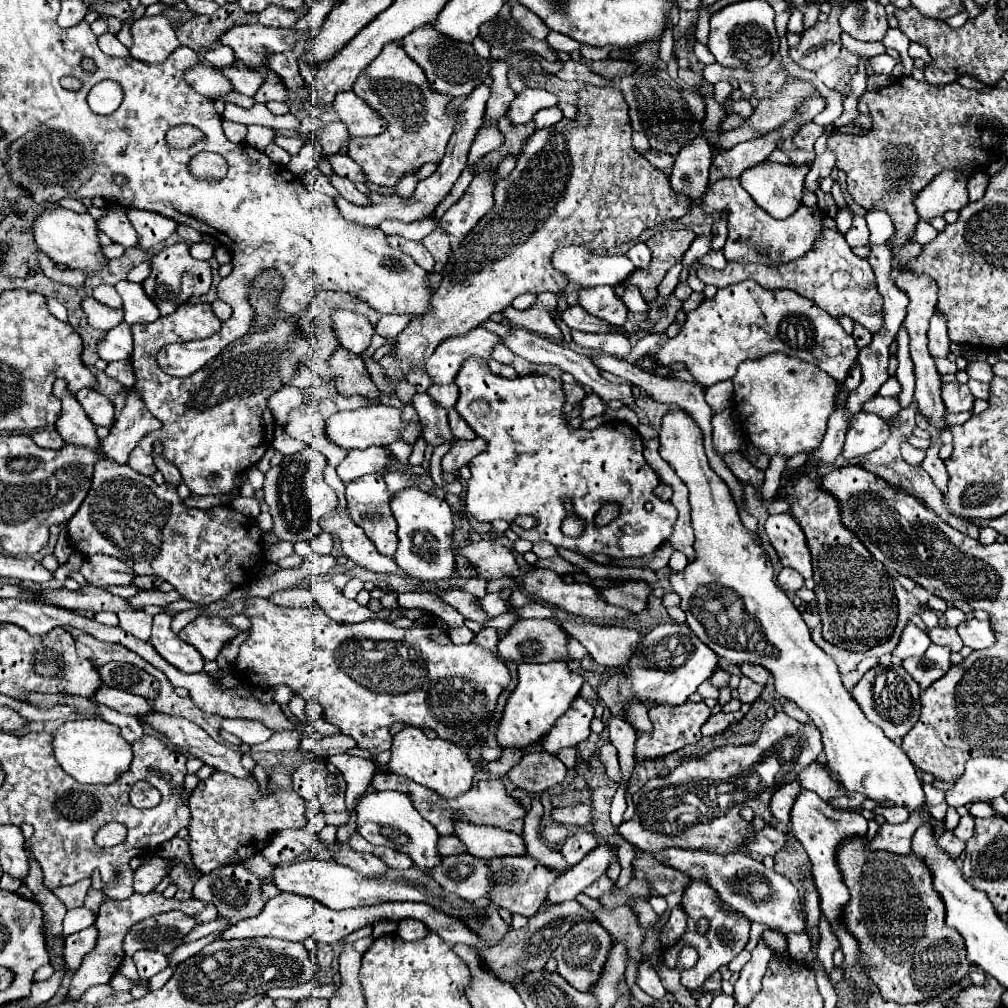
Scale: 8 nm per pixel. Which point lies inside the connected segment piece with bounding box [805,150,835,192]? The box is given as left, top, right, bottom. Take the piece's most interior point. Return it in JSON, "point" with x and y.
{"point":[823,164]}

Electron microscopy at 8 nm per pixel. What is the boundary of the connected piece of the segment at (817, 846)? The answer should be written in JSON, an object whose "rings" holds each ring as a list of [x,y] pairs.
{"rings":[[[801,790],[799,796],[795,798],[793,808],[791,808],[791,834],[803,844],[803,848],[807,850],[809,860],[813,864],[813,878],[815,878],[815,886],[817,886],[819,896],[821,896],[821,910],[827,916],[827,920],[831,922],[831,928],[835,930],[835,934],[839,938],[839,946],[841,946],[841,950],[845,954],[845,972],[859,986],[857,990],[853,990],[853,994],[857,996],[857,992],[863,992],[865,996],[869,996],[877,988],[869,980],[869,976],[865,974],[865,966],[857,958],[857,954],[859,954],[857,940],[841,924],[841,908],[849,900],[849,890],[843,884],[841,872],[839,872],[839,868],[835,864],[835,850],[837,850],[837,846],[845,838],[865,836],[867,834],[867,820],[859,812],[835,812],[835,808],[831,808],[827,802],[823,802],[815,792]]]}

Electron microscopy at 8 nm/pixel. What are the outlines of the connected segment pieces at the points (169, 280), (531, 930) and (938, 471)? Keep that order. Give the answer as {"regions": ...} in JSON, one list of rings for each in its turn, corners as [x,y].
{"regions":[[[[179,242],[179,244],[167,246],[163,252],[155,254],[151,258],[151,276],[143,282],[145,294],[161,310],[161,316],[173,314],[187,300],[191,300],[195,296],[207,294],[209,288],[211,288],[211,268],[209,268],[209,262],[201,262],[201,260],[191,258],[187,242]]],[[[567,900],[561,904],[549,904],[545,910],[537,912],[535,916],[529,918],[527,926],[521,930],[511,930],[511,936],[507,940],[501,940],[495,948],[481,948],[479,956],[483,958],[485,966],[495,972],[499,978],[507,982],[515,982],[529,970],[541,970],[553,950],[559,946],[561,938],[579,922],[595,922],[597,914],[581,906],[577,900]]],[[[917,412],[917,426],[921,426],[921,428],[925,428],[925,430],[931,432],[931,446],[929,446],[929,450],[927,450],[925,460],[921,462],[921,468],[933,478],[935,486],[939,488],[939,492],[941,492],[941,494],[947,494],[949,476],[947,476],[947,470],[945,470],[943,460],[939,460],[939,456],[937,456],[937,454],[939,454],[939,448],[941,448],[941,442],[939,442],[939,434],[941,434],[941,430],[931,428],[931,426],[927,424],[927,420],[925,420],[919,412]]]]}

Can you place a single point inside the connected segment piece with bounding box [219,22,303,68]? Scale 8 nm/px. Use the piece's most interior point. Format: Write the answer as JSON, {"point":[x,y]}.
{"point":[249,42]}

